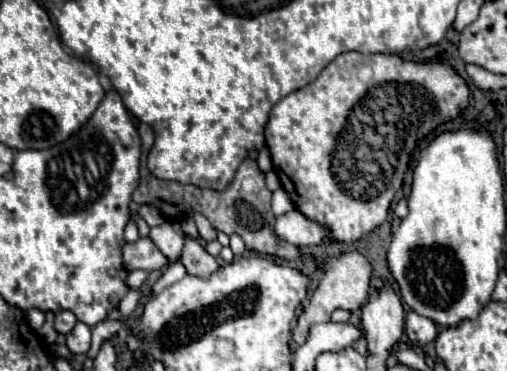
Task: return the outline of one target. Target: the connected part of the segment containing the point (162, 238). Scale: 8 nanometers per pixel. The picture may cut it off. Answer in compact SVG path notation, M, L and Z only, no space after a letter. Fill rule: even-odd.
M168 220L164 222L162 226L156 226L150 230L150 238L152 242L160 248L160 252L170 260L170 262L176 262L182 254L182 248L184 248L184 232L180 228L178 222L174 220Z

